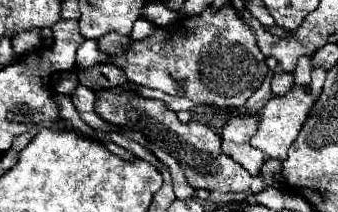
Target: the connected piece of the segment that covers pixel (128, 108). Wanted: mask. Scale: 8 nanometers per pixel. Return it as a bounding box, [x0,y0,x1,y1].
[96,87,282,195]

